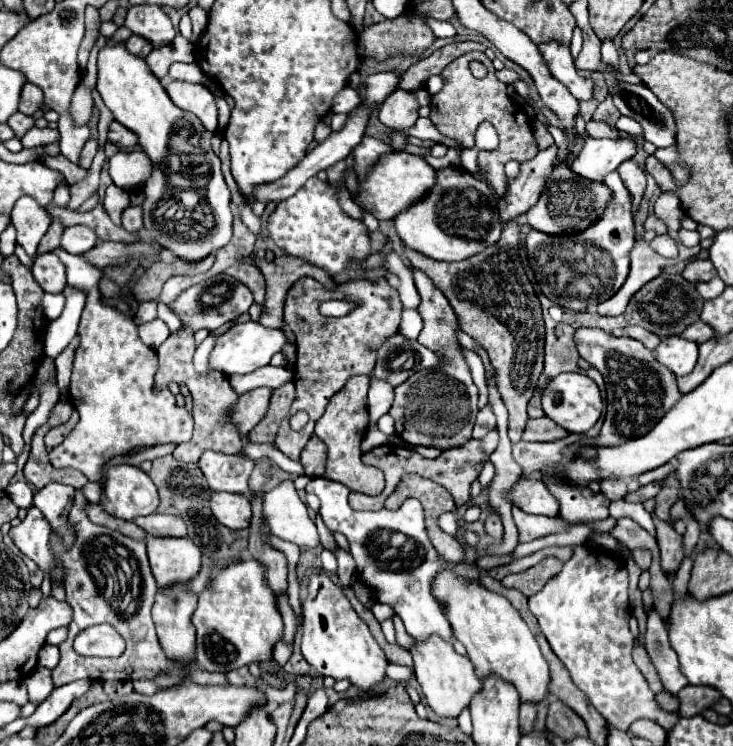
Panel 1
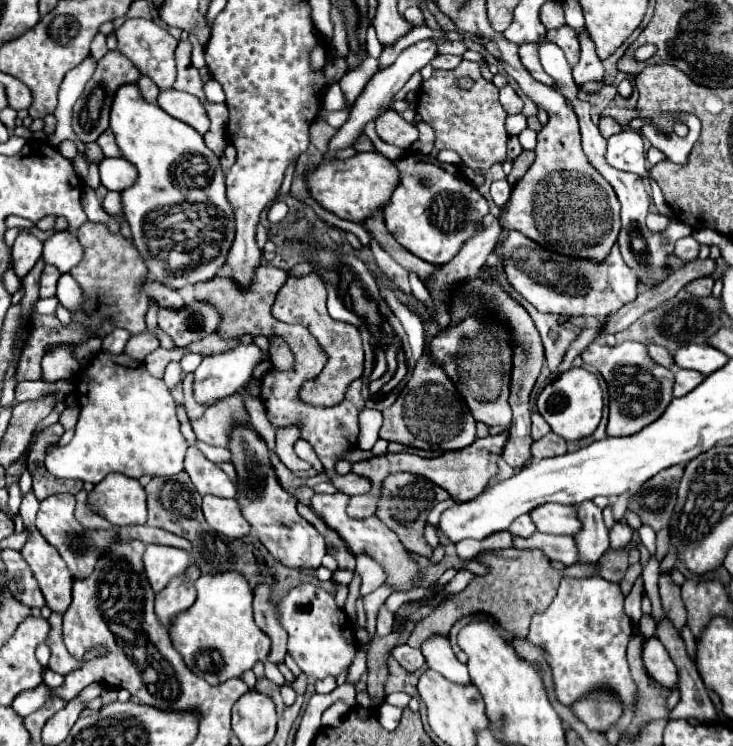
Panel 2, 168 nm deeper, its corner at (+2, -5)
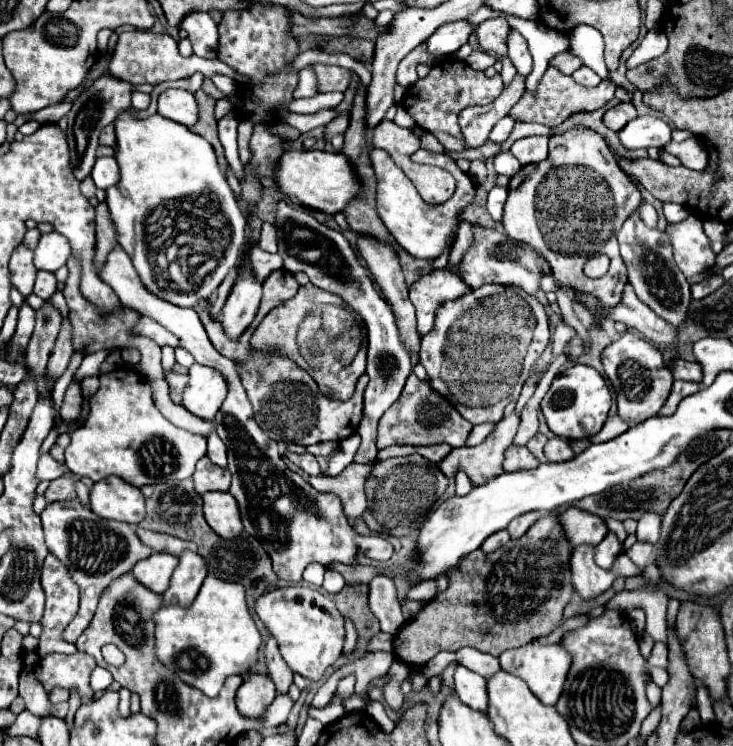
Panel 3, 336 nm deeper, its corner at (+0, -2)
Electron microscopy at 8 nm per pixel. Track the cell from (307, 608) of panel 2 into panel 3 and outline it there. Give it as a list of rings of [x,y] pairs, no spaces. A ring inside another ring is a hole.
[[[303,585],[281,587],[261,595],[257,599],[255,613],[277,639],[279,651],[293,673],[299,673],[311,681],[319,681],[341,657],[345,643],[345,621],[335,603],[323,591]]]

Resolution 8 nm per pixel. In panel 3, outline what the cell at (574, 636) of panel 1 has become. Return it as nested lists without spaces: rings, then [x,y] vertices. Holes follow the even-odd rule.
[[[533,639],[533,643],[525,643],[517,649],[507,649],[501,657],[501,667],[505,671],[511,671],[513,675],[527,681],[531,691],[539,697],[545,705],[555,705],[559,701],[559,695],[563,693],[563,683],[567,681],[567,671],[571,667],[571,653],[557,641],[557,643],[541,643],[539,639]]]

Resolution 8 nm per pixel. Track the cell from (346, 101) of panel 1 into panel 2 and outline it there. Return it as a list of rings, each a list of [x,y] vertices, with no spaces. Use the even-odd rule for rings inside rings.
[[[329,84],[323,88],[323,94],[321,94],[321,106],[325,110],[343,110],[345,108],[345,96],[339,88],[339,84]]]

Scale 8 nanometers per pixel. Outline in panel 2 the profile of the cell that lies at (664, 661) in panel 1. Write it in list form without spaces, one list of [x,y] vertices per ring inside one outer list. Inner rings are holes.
[[[651,638],[643,650],[643,664],[647,666],[649,674],[665,688],[673,688],[677,684],[677,668],[673,660],[669,658],[669,652],[665,646],[657,640]]]

